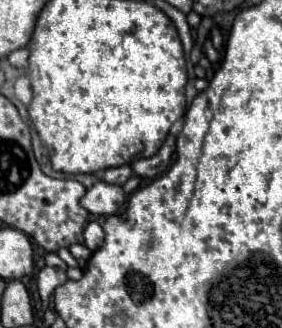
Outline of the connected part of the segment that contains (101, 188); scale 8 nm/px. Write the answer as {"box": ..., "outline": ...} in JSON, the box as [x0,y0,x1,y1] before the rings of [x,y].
{"box":[81,181,125,215],"outline":[[[97,181],[87,193],[81,197],[81,207],[85,207],[93,215],[115,215],[121,211],[125,203],[125,193],[119,185],[109,185]]]}

